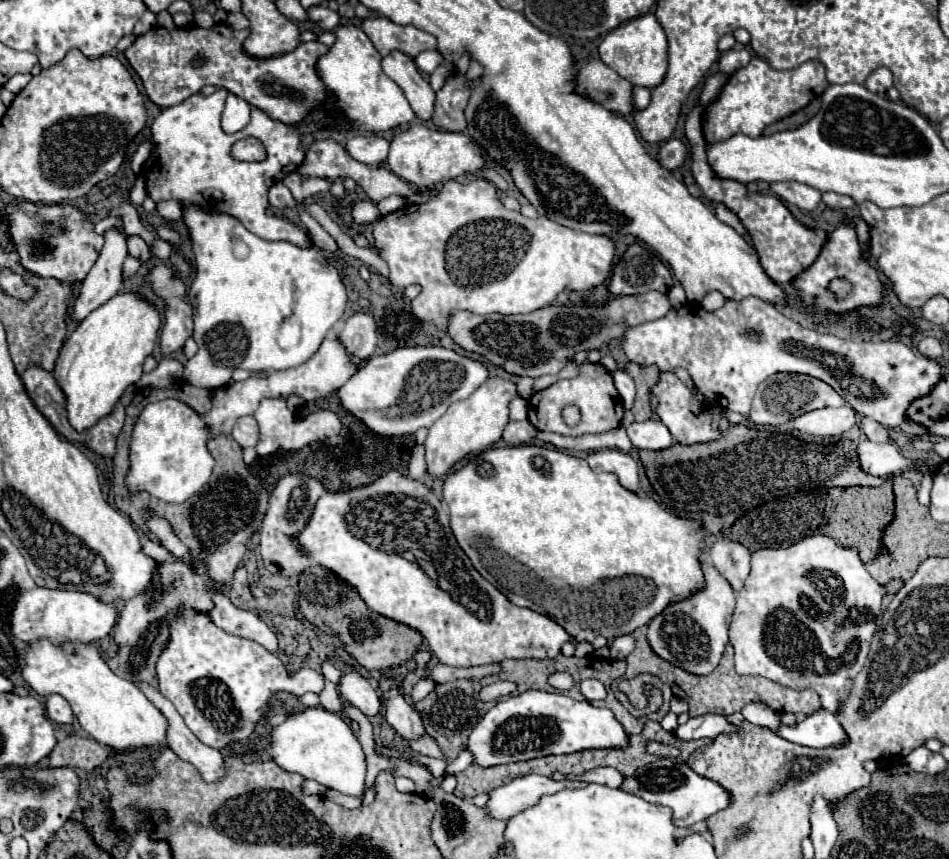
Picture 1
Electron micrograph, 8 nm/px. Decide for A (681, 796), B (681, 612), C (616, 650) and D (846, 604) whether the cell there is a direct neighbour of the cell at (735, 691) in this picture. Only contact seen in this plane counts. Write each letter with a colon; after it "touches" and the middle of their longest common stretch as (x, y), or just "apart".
A: apart
B: touches (676, 665)
C: touches (633, 648)
D: touches (772, 679)

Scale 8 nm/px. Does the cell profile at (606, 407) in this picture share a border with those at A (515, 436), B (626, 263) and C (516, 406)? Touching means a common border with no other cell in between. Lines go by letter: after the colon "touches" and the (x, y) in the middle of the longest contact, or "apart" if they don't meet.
A: touches (533, 424)
B: apart
C: touches (527, 409)

